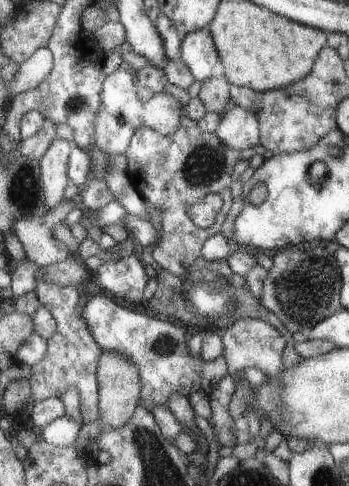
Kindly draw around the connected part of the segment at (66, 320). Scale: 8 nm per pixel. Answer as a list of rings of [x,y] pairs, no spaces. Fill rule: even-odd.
[[[39,280],[34,286],[34,293],[41,307],[53,317],[55,332],[46,340],[43,358],[31,367],[31,374],[26,378],[31,394],[31,403],[60,397],[65,390],[73,388],[79,394],[79,410],[81,422],[91,422],[97,418],[98,388],[96,381],[96,366],[102,350],[95,344],[85,322],[77,316],[77,288],[71,284],[59,285]]]

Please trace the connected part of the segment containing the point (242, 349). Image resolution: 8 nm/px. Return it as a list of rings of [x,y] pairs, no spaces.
[[[238,318],[221,334],[222,356],[227,367],[227,374],[231,377],[239,370],[257,368],[269,380],[275,380],[281,372],[281,352],[285,340],[268,322],[256,318]]]

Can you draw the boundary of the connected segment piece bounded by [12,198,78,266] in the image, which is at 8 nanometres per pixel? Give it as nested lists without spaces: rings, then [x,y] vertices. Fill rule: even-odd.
[[[65,198],[45,214],[25,216],[13,224],[12,232],[17,236],[27,260],[43,266],[63,262],[69,256],[67,247],[53,238],[51,230],[77,206],[76,198]]]

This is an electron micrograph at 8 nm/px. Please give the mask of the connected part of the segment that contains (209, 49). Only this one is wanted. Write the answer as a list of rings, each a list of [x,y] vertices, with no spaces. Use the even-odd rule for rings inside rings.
[[[207,28],[187,32],[179,44],[179,59],[189,69],[194,80],[211,77],[218,56]]]

